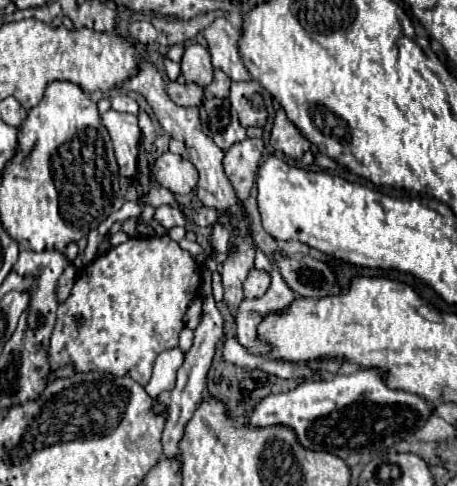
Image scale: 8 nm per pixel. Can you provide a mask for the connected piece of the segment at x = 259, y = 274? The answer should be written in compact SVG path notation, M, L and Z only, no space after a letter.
M252 269L248 279L244 281L244 297L246 299L256 299L256 297L262 297L266 293L270 285L270 279L268 275L264 275L264 271L256 271Z

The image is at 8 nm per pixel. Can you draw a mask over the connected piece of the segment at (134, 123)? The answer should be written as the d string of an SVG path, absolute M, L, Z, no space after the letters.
M108 111L102 115L102 123L108 127L108 133L114 143L114 153L120 165L120 173L124 177L134 177L136 163L138 163L138 143L140 143L140 129L136 115Z

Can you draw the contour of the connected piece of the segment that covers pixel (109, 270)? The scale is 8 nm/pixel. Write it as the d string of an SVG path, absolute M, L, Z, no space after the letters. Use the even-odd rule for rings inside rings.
M168 235L146 239L130 237L126 243L112 247L104 255L98 255L84 269L80 269L78 281L72 287L72 295L58 307L58 321L48 351L52 371L72 361L76 365L76 371L80 373L100 371L118 377L128 375L140 385L146 385L150 381L154 359L158 357L158 353L178 347L178 337L184 329L184 313L194 299L198 285L200 267L190 257L190 253L180 249L180 245ZM76 317L84 317L84 323L78 325Z

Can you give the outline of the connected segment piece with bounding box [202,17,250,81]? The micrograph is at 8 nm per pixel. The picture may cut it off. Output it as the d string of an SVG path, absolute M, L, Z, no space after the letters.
M216 17L204 31L202 31L208 51L212 55L212 65L222 69L226 75L232 77L232 81L248 81L250 75L246 67L240 61L238 55L238 39L240 29L232 27L226 17Z

